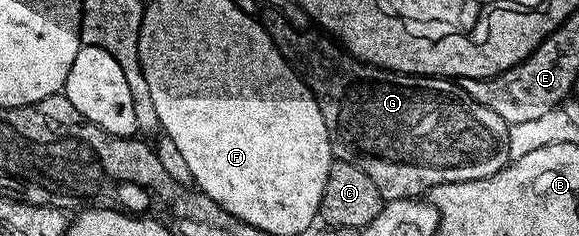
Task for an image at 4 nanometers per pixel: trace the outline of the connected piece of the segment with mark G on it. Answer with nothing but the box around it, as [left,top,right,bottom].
[266,19,507,202]

